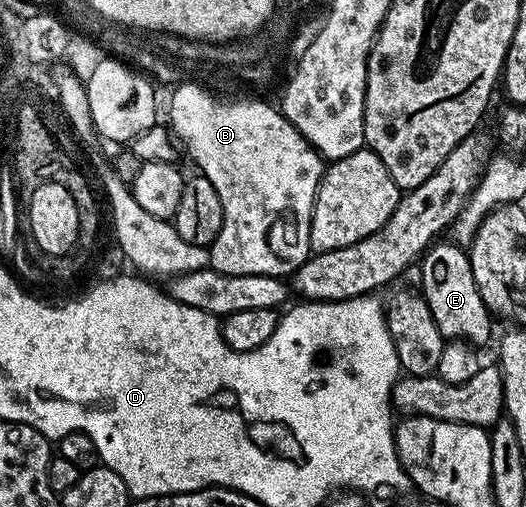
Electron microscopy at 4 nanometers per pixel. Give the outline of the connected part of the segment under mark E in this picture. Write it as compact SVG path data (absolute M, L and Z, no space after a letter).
M452 241L441 242L434 242L419 260L420 294L425 296L431 309L431 317L435 319L439 333L446 340L482 345L489 338L494 338L494 316L490 315L487 305L483 305L483 297L479 297L479 289L475 286L475 273L471 273L471 261L466 248Z

